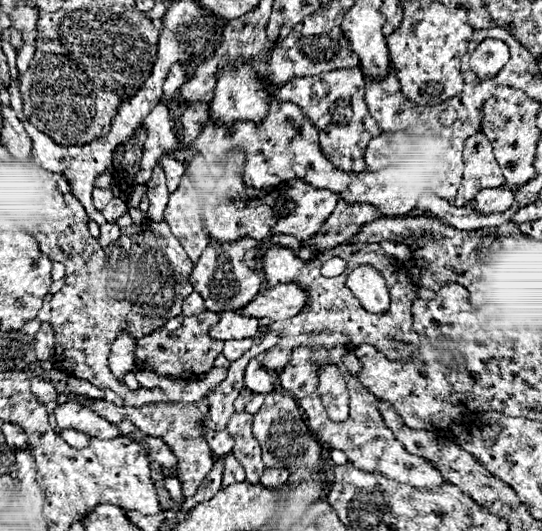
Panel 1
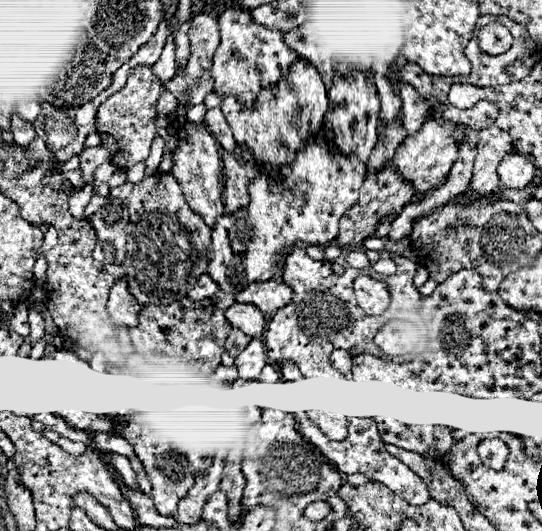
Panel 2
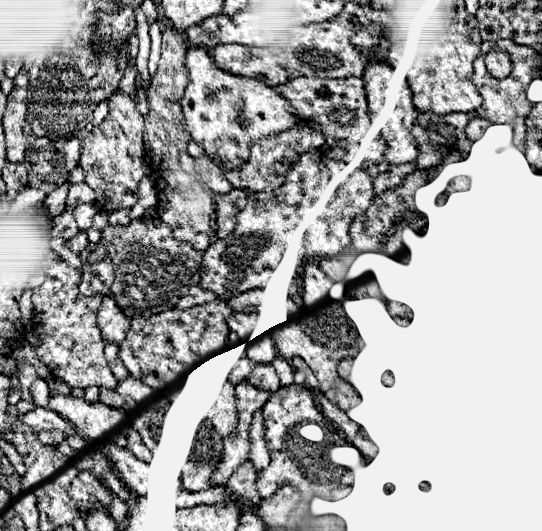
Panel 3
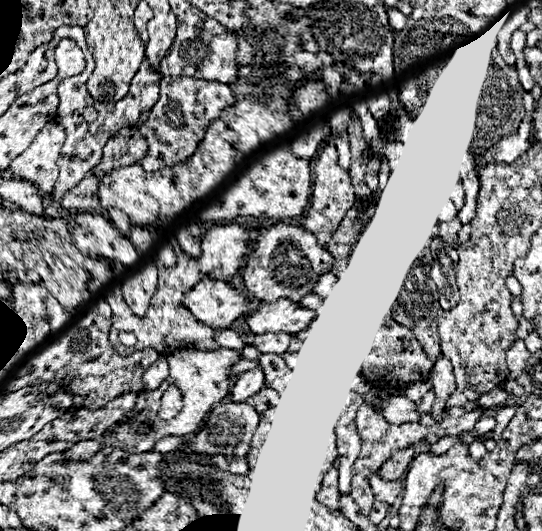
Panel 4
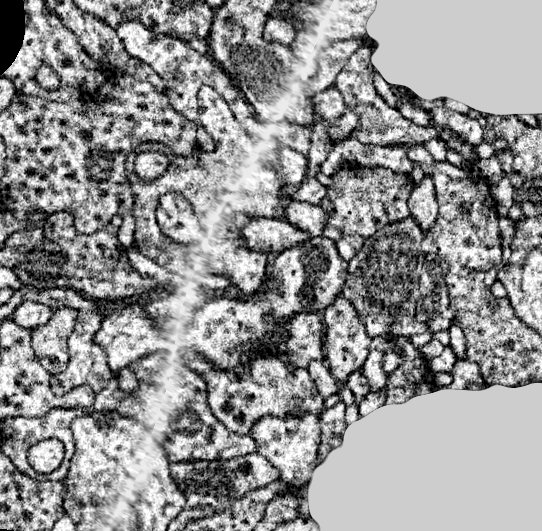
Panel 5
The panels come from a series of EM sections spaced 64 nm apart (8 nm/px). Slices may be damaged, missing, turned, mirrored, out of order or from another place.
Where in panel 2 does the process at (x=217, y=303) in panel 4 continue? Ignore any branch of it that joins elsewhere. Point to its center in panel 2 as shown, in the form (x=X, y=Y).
(x=269, y=296)

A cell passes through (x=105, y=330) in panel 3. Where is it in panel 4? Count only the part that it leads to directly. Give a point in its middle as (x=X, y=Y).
(x=442, y=381)

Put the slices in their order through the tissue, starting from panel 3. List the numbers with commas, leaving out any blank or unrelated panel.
3, 2, 5, 1, 4

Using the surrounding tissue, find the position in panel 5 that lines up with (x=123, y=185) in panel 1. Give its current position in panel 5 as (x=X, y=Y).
(x=415, y=372)

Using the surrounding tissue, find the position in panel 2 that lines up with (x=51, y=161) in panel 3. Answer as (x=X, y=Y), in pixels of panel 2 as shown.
(x=64, y=126)

